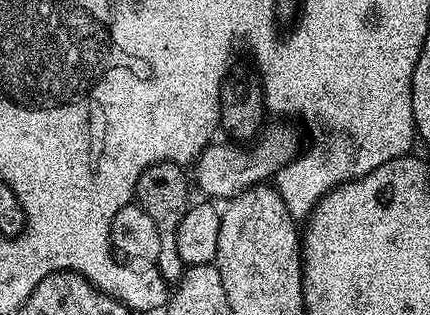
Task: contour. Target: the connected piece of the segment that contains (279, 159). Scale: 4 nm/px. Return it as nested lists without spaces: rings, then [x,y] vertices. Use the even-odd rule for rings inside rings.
[[[278,124],[282,125],[274,125],[270,130],[267,128],[253,142],[252,148],[254,148],[254,153],[249,153],[246,150],[249,148],[239,147],[234,143],[225,143],[226,145],[211,143],[207,145],[192,165],[192,181],[196,186],[197,192],[199,189],[206,196],[203,198],[206,199],[218,199],[214,197],[229,199],[236,196],[237,193],[242,193],[243,190],[250,188],[251,185],[256,185],[273,178],[278,170],[285,169],[287,163],[293,157],[297,157],[300,152],[298,133],[290,126],[293,124]]]

